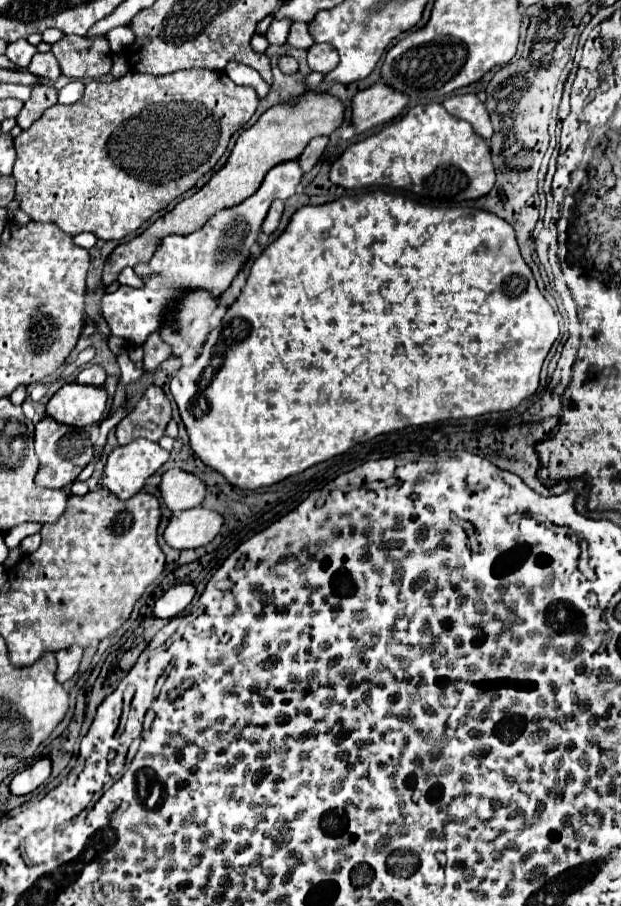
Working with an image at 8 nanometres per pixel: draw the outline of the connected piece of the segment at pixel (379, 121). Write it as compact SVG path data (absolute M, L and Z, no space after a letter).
M379 81L365 91L359 91L353 99L353 125L357 133L385 125L395 119L409 103L409 95Z

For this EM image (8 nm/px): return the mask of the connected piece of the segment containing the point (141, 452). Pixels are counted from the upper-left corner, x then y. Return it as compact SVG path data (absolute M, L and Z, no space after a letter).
M135 439L109 455L103 471L103 487L119 499L131 499L167 459L169 453L157 443Z

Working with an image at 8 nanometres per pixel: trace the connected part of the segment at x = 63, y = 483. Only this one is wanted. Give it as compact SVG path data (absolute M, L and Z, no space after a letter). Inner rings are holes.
M43 417L35 425L35 451L41 461L41 467L37 473L37 485L47 489L67 487L93 461L93 445L89 439L89 431L55 423L55 419L49 419L49 417Z

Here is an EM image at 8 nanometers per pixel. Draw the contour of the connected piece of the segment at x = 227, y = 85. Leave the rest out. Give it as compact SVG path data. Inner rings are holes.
M187 69L187 71L177 71L173 75L163 75L163 77L129 71L125 77L115 79L111 83L89 81L85 85L85 95L81 97L81 101L77 101L73 105L59 105L59 103L53 105L45 113L45 117L41 117L27 131L23 131L19 137L15 137L17 159L15 159L15 167L13 167L13 177L17 181L17 199L21 201L21 209L27 215L31 215L33 221L37 221L37 223L55 223L61 231L65 231L69 235L89 231L89 233L93 233L93 235L97 235L99 239L105 239L105 241L123 239L123 237L131 235L133 231L137 231L147 219L151 219L151 215L165 209L173 199L177 199L179 195L183 195L185 191L195 187L197 181L217 165L217 161L227 151L231 135L245 127L245 123L253 117L257 105L259 105L259 97L257 97L255 89L235 85L229 77L225 77L225 71Z

